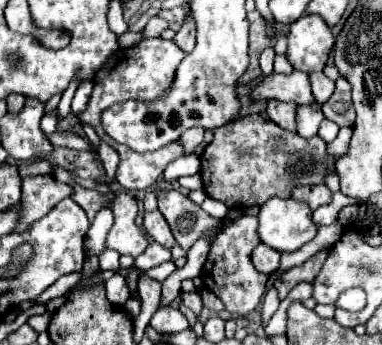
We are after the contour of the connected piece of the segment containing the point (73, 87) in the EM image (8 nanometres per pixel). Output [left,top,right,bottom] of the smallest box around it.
[57,78,80,121]

